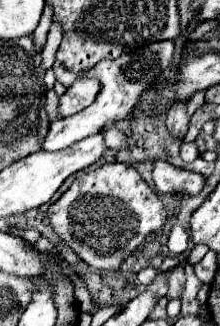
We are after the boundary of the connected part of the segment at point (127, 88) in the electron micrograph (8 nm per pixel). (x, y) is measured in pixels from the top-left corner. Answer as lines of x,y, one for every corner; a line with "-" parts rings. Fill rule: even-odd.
159,41
159,43
145,45
141,49
135,49
131,53
123,53
121,57
117,57
113,61
105,59
105,61
97,63
97,67
81,73
81,77
91,77
91,75
99,77
99,81
103,85
101,93
97,95
95,103
91,103
81,113
65,117
61,121
53,121
49,125
49,133
47,133
41,149
43,151
67,149
73,143
77,143
77,141
81,141
81,139
85,139
89,135
95,135
97,131
103,129
103,125
115,123
117,119
131,117
135,113
135,107
139,105
139,97
145,93
145,89
155,79
155,75
173,67
173,51
175,51
173,41

